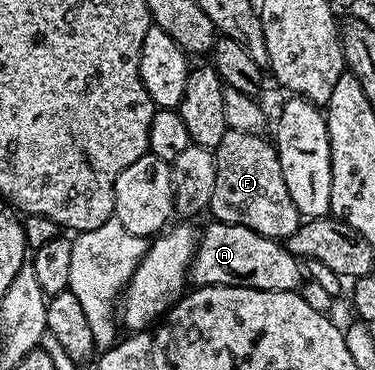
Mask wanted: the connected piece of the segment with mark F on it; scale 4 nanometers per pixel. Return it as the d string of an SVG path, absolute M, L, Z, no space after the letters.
M228 129L213 152L216 185L208 211L217 222L244 225L279 241L296 233L300 216L292 197L288 197L288 185L284 185L284 173L280 173L278 150L273 145L261 135Z

